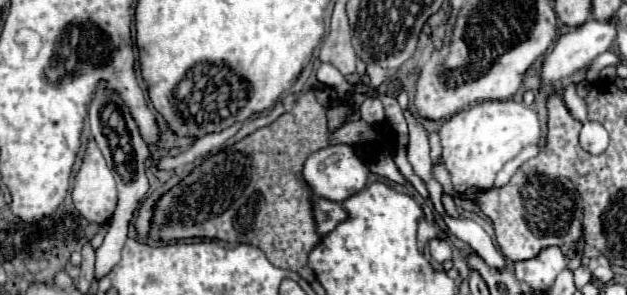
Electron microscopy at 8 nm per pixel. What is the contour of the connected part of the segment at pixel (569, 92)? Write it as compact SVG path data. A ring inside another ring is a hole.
M572 82L572 84L568 84L568 86L564 88L564 102L566 102L566 106L570 108L570 112L574 114L574 118L578 118L580 122L586 120L586 104L584 104L584 100L576 94L576 82Z

